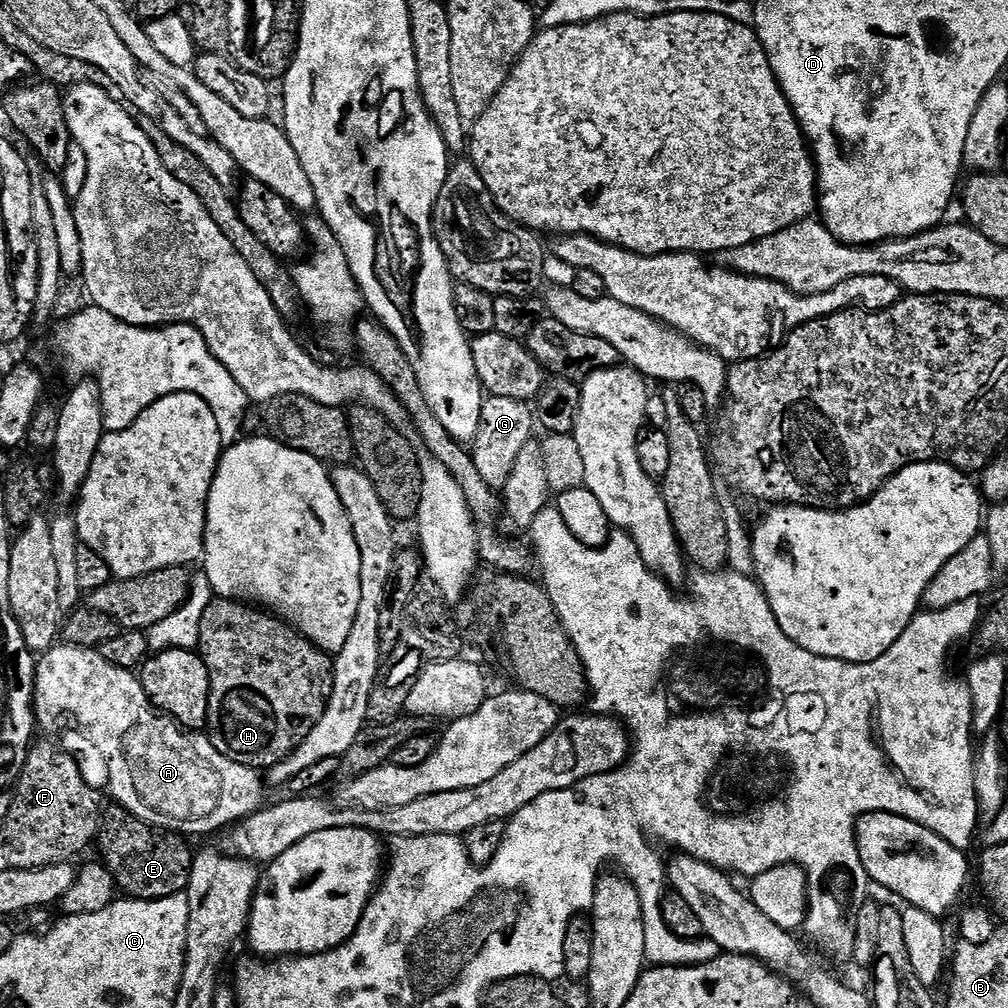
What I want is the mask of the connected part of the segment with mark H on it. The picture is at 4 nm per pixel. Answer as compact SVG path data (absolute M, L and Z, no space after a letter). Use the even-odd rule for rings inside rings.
M213 599L202 614L198 651L210 678L206 732L226 758L247 768L270 770L283 762L322 718L334 686L333 657L275 615L239 600Z

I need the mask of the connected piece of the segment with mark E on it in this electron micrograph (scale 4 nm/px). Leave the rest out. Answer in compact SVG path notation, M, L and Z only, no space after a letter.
M131 814L125 815L125 817L121 824L112 824L109 828L107 825L98 837L98 848L100 844L101 850L104 851L102 863L112 872L113 878L116 879L117 889L125 897L133 900L161 900L167 896L184 892L192 873L194 859L194 852L188 849L189 841L179 834L165 834Z

